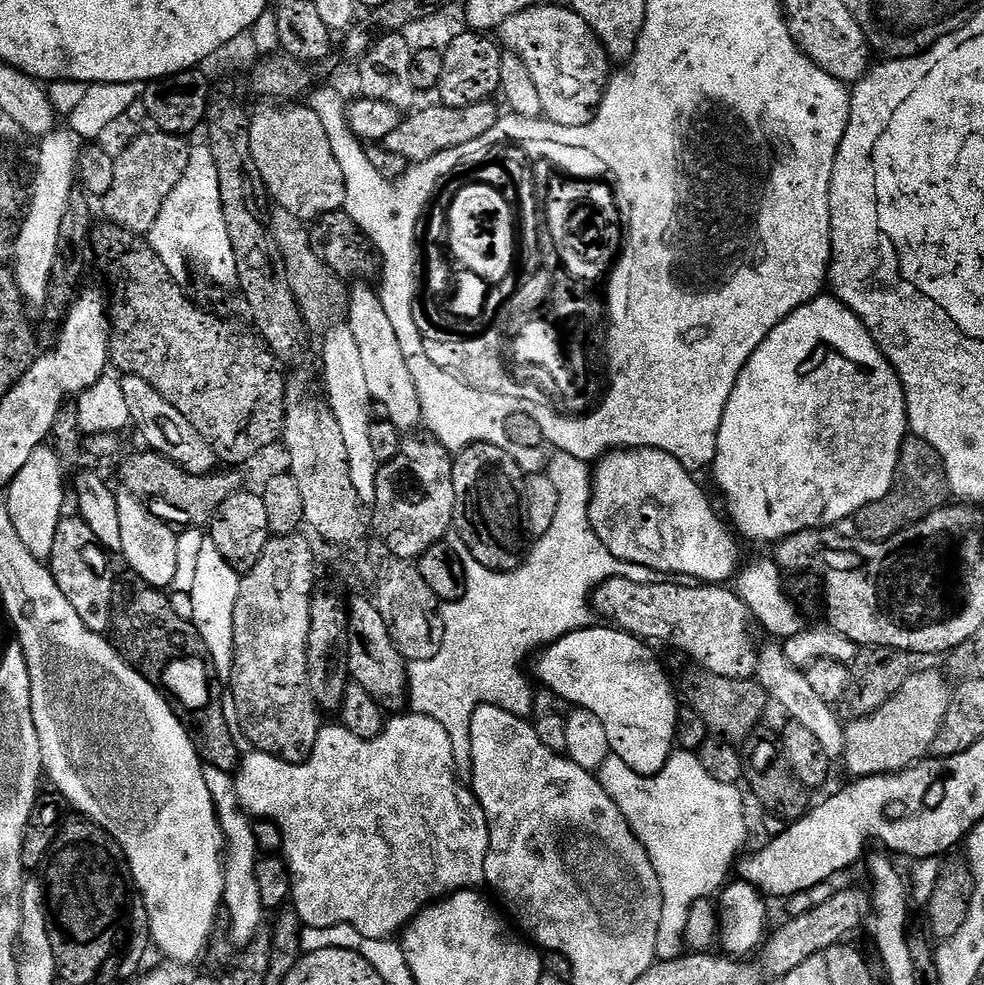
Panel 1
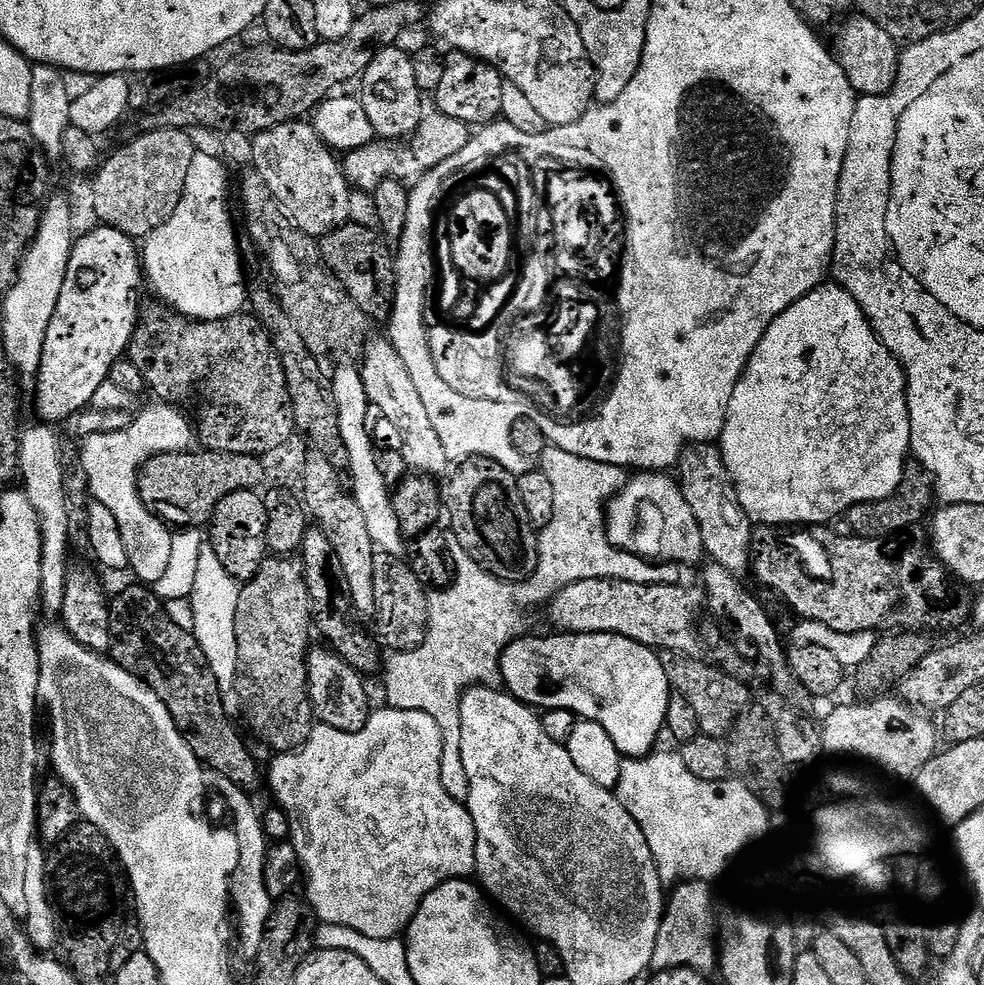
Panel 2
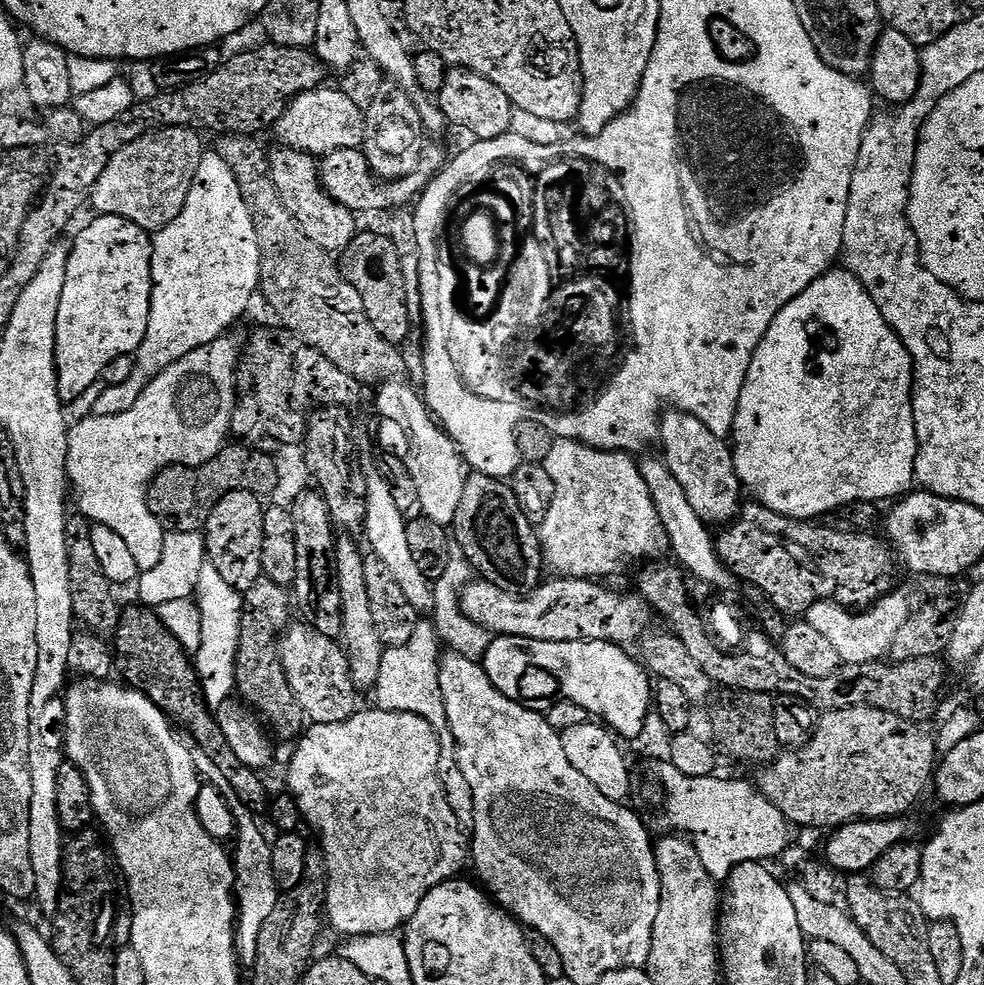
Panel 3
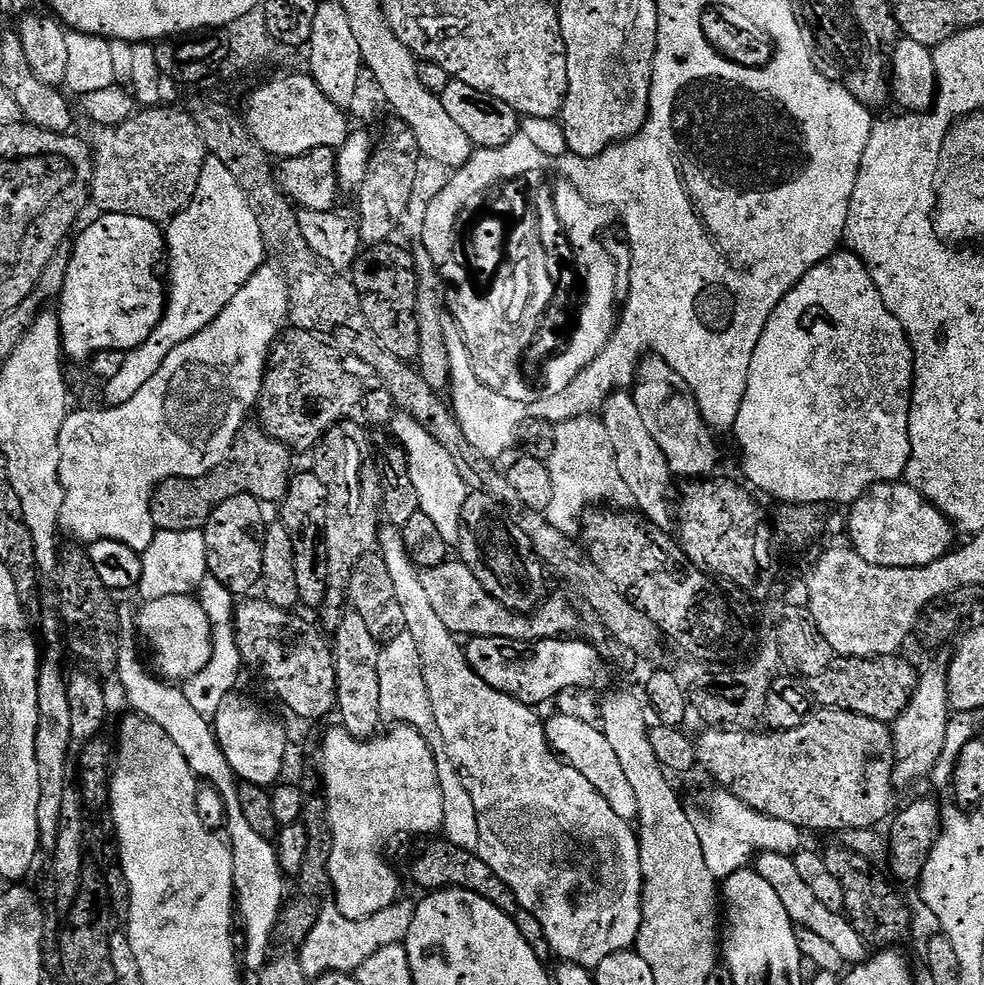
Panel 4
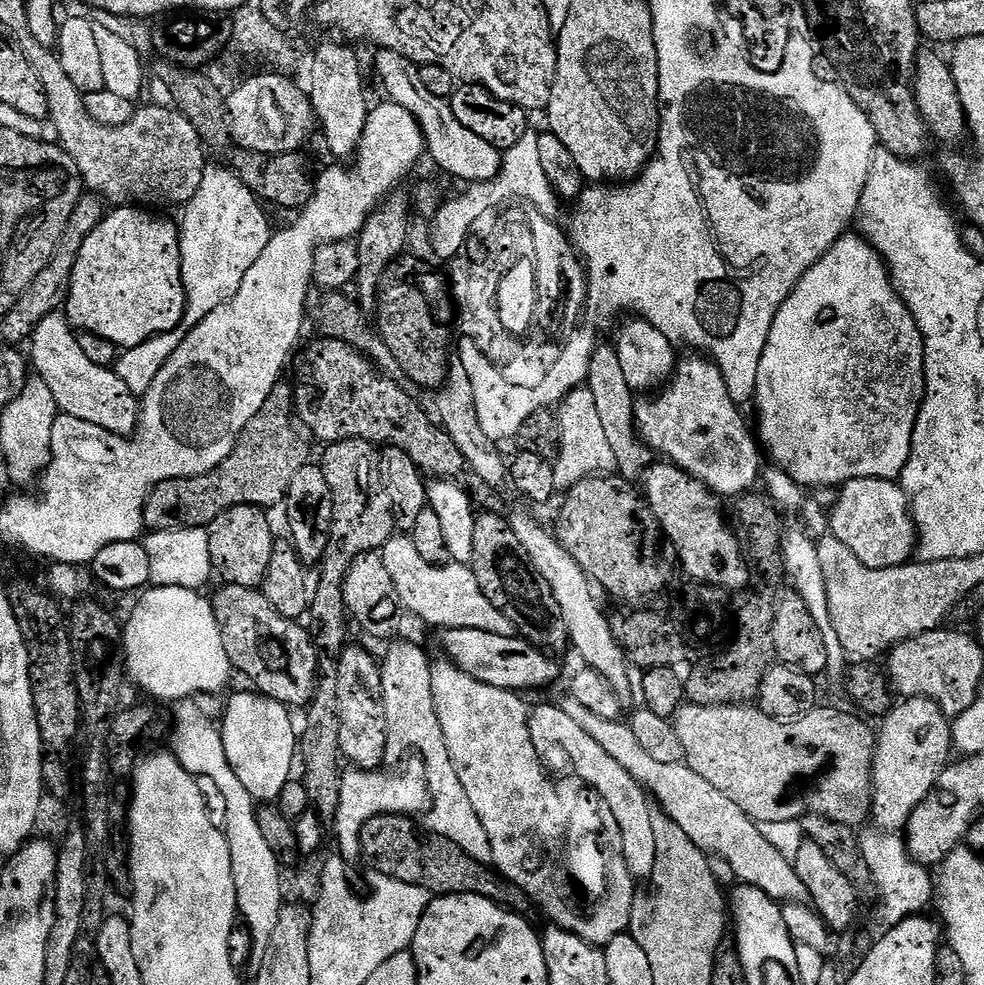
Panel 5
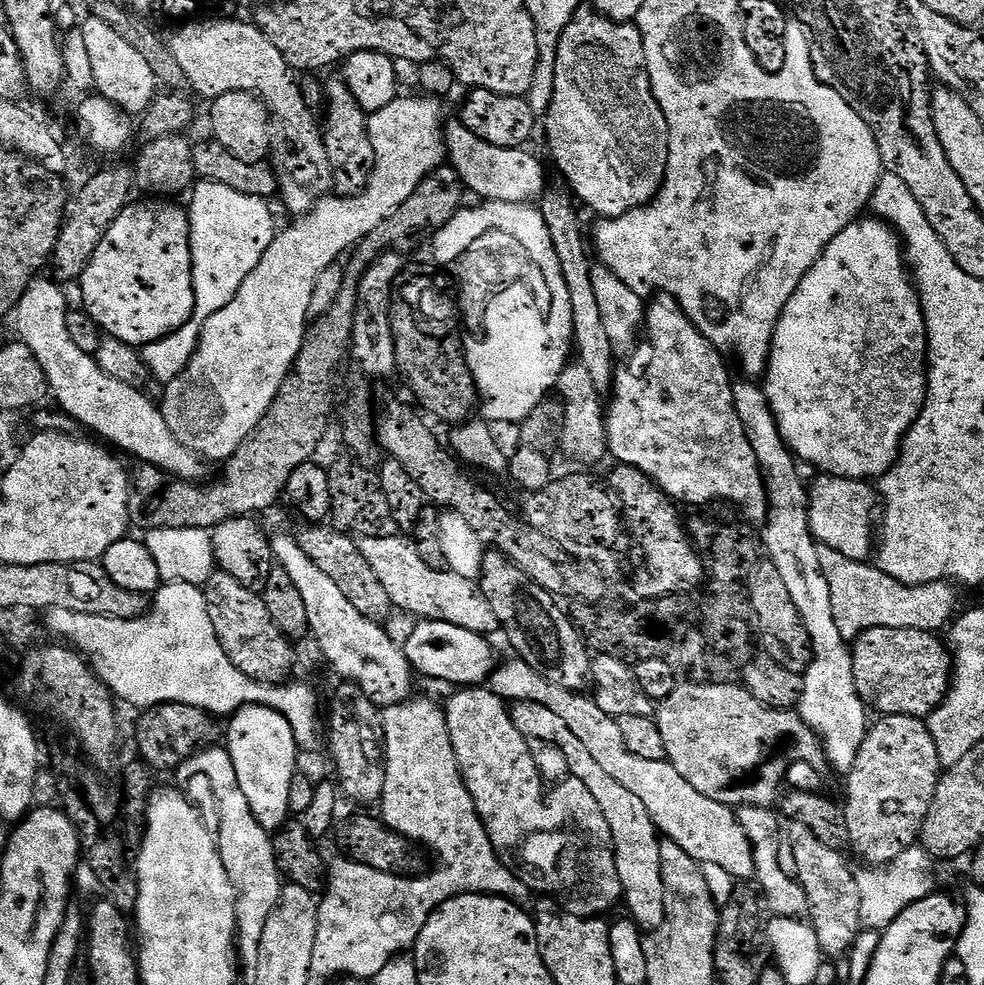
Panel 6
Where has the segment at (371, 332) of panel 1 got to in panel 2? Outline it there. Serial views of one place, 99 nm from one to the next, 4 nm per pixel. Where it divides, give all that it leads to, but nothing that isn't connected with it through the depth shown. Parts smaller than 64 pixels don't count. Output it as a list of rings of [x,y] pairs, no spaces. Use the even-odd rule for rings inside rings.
[[[373,335],[362,349],[364,364],[359,365],[360,377],[366,386],[369,405],[374,406],[400,431],[400,440],[405,462],[409,469],[431,478],[440,478],[450,468],[446,446],[442,446],[442,438],[438,438],[430,417],[426,415],[426,406],[422,406],[422,398],[410,379],[410,370],[406,370],[406,362],[394,350],[392,341],[383,335]]]

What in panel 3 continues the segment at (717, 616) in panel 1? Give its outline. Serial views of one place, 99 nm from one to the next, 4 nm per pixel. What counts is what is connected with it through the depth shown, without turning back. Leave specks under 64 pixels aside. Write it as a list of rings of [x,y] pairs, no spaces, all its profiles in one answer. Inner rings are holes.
[[[476,578],[460,590],[460,611],[470,622],[496,636],[534,638],[538,642],[605,640],[628,646],[649,631],[654,611],[635,591],[615,592],[592,578],[552,578],[523,596],[498,590],[490,582]]]

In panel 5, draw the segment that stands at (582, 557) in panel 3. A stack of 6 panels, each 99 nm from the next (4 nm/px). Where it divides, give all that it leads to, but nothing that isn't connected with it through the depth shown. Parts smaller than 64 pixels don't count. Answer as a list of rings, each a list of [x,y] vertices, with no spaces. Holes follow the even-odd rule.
[[[578,387],[558,405],[560,418],[560,452],[552,465],[554,470],[554,482],[557,489],[567,490],[573,488],[578,482],[589,480],[592,476],[608,474],[615,469],[614,450],[610,450],[610,442],[604,433],[602,422],[598,415],[598,405],[594,403],[594,394],[588,387]]]

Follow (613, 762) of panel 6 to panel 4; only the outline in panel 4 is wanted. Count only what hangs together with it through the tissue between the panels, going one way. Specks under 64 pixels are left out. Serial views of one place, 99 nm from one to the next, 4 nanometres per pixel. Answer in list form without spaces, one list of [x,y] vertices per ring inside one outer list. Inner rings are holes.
[[[761,852],[755,857],[754,867],[758,874],[762,874],[762,878],[766,878],[766,882],[770,882],[770,886],[774,886],[774,891],[782,901],[782,906],[786,906],[786,914],[790,914],[793,924],[826,938],[826,942],[834,942],[834,947],[838,949],[838,954],[842,954],[845,965],[855,966],[869,959],[870,948],[864,937],[858,930],[854,930],[854,926],[844,912],[835,912],[827,908],[816,897],[814,890],[806,886],[802,874],[798,874],[798,866],[793,857],[773,852]]]

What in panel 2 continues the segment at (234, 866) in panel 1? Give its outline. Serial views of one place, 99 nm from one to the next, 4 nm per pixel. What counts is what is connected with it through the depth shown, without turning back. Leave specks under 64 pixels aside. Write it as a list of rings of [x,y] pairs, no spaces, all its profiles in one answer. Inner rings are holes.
[[[213,771],[207,773],[206,784],[228,803],[228,808],[232,811],[232,820],[236,823],[234,834],[238,838],[238,866],[232,875],[230,900],[234,905],[235,915],[236,912],[240,915],[240,948],[248,962],[252,962],[262,946],[262,934],[266,930],[266,922],[270,918],[274,903],[270,894],[266,894],[266,850],[270,841],[264,833],[261,813],[258,808],[256,812],[255,806],[252,805],[253,797],[249,793],[230,782],[230,778]]]

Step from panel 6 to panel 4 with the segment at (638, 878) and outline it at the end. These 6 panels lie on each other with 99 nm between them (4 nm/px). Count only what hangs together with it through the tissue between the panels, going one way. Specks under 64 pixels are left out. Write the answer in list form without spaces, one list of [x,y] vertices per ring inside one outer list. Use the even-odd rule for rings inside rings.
[[[560,716],[556,720],[548,720],[546,727],[548,729],[548,742],[553,745],[555,751],[561,757],[570,758],[571,764],[594,785],[594,790],[610,802],[614,814],[618,818],[629,822],[635,821],[639,817],[638,798],[634,795],[634,789],[630,786],[630,778],[626,778],[626,773],[622,770],[618,762],[618,754],[614,754],[614,749],[610,747],[610,742],[606,742],[603,731],[599,727],[589,727],[582,722],[574,722],[570,718]]]

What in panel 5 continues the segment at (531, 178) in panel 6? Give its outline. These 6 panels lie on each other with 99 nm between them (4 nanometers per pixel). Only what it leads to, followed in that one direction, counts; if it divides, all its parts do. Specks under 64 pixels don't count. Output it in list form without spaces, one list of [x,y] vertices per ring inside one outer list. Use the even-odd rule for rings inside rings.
[[[380,50],[375,53],[376,72],[388,91],[387,99],[391,103],[410,110],[410,114],[420,123],[420,133],[424,135],[424,147],[427,155],[444,172],[457,176],[460,180],[473,184],[494,179],[500,170],[502,152],[490,142],[478,138],[478,134],[470,134],[458,118],[454,118],[452,105],[448,100],[434,98],[426,86],[422,86],[422,78],[418,78],[418,66],[410,58],[397,52]]]

